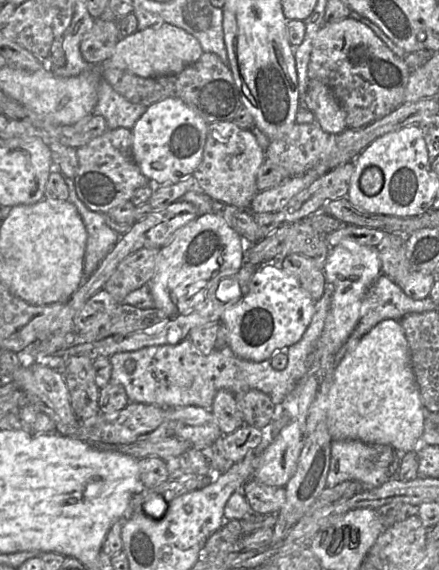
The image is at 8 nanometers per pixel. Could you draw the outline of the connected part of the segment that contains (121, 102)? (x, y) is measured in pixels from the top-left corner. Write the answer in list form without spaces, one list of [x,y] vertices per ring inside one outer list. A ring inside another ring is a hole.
[[[100,76],[98,81],[98,101],[93,114],[103,116],[108,129],[123,127],[132,130],[146,109],[147,107],[132,103],[120,95]]]

